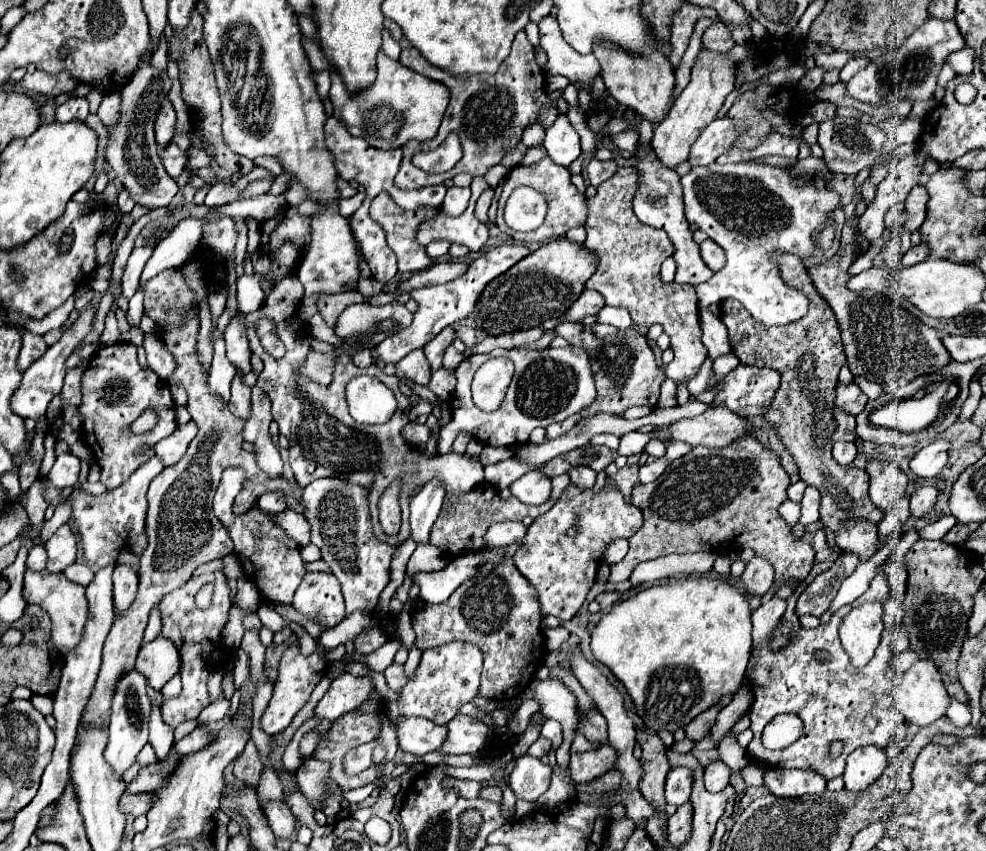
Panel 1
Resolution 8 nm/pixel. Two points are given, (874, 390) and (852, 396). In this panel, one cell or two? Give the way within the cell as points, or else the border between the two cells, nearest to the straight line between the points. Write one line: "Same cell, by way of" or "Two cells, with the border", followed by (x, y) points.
Two cells, with the border (854, 382), (860, 387), (861, 391), (863, 391), (863, 393), (867, 395), (869, 400)

